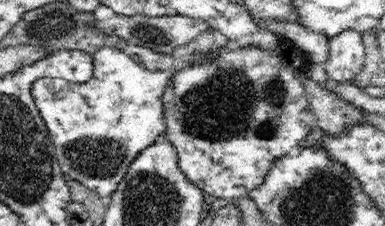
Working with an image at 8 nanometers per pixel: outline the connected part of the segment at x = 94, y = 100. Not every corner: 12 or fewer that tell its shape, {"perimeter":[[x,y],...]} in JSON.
{"perimeter":[[118,48],[87,83],[46,77],[35,103],[63,173],[107,202],[164,139],[175,74]]}

